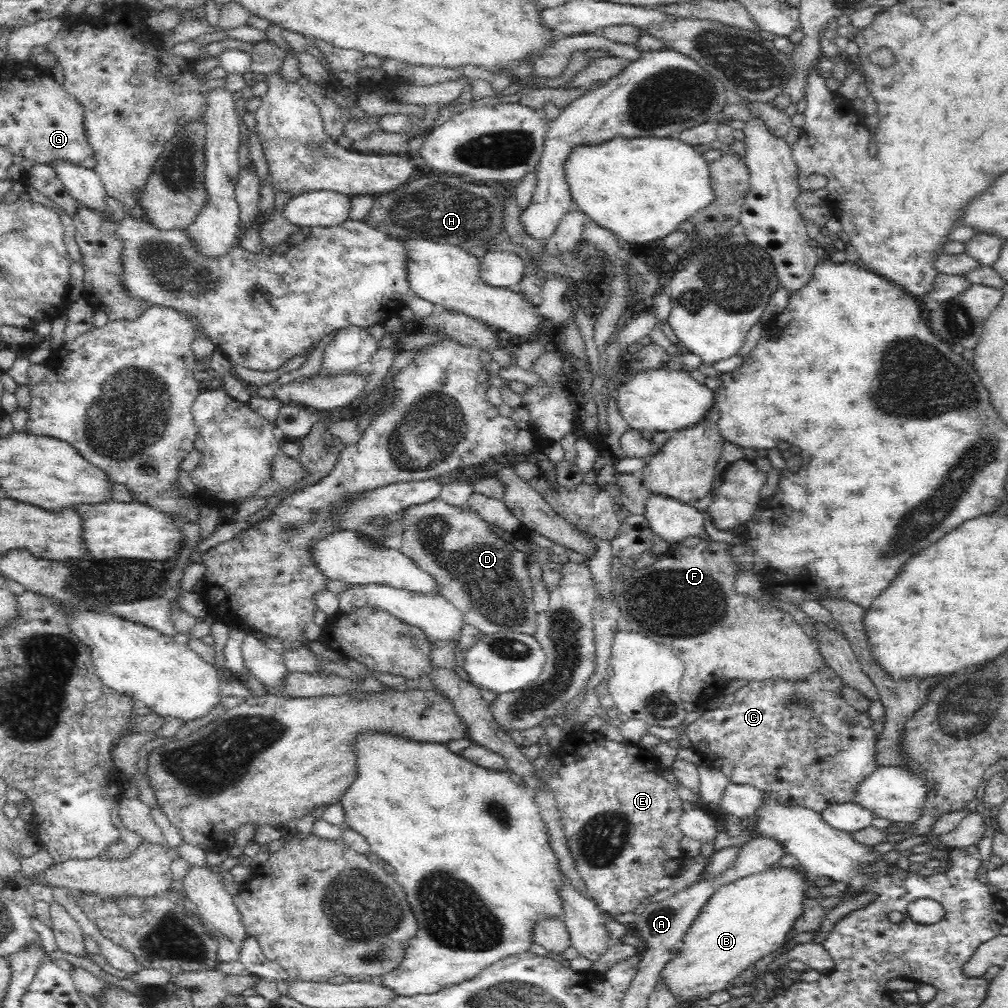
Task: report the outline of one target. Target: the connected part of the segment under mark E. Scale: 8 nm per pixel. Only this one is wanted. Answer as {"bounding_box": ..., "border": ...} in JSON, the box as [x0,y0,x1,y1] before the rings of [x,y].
{"bounding_box":[549,730,685,917],"border":[[[572,730],[562,746],[555,753],[555,758],[559,762],[558,768],[549,773],[549,789],[557,803],[559,816],[562,821],[562,831],[566,837],[566,847],[570,849],[570,855],[574,857],[574,865],[577,869],[580,879],[586,886],[587,895],[596,902],[602,912],[611,915],[612,917],[626,912],[633,912],[642,898],[648,899],[654,894],[658,894],[664,888],[672,886],[672,880],[680,875],[681,867],[685,856],[680,850],[680,839],[683,838],[682,831],[678,829],[678,819],[683,814],[683,801],[681,800],[677,789],[673,784],[662,777],[661,774],[665,769],[661,768],[659,762],[651,751],[643,749],[639,746],[631,745],[629,741],[623,743],[608,740],[602,736],[600,732],[587,733],[584,730]]]}

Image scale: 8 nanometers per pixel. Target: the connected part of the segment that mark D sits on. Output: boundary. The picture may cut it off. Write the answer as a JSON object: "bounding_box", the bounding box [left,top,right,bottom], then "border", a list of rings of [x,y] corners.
{"bounding_box":[400,496,539,634],"border":[[[439,496],[430,502],[409,507],[401,521],[404,528],[400,549],[402,554],[430,574],[436,581],[439,594],[462,613],[465,624],[478,628],[483,634],[494,634],[500,630],[535,634],[539,614],[534,609],[534,588],[529,576],[526,553],[514,547],[508,542],[508,538],[498,538],[490,523],[467,504],[464,508],[458,508]]]}

